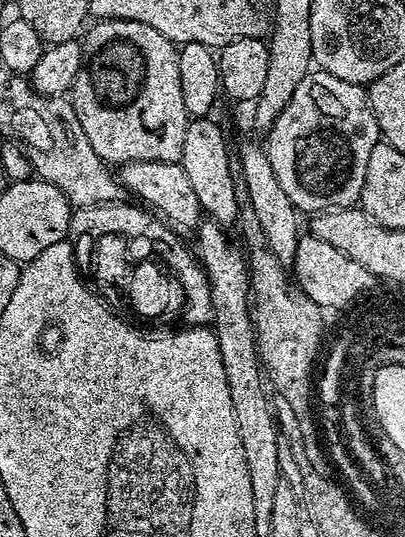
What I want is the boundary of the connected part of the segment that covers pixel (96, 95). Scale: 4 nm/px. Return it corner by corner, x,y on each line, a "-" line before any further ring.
106,19
96,21
93,26
92,30
87,30
88,38
82,41
87,60
81,64
70,90
72,106
78,115
78,123
82,123
82,131
86,131
86,139
90,139
90,147
94,147
96,154
112,167
130,161
179,162
190,118
182,103
177,46
166,39
162,31
154,31
154,27
130,19

